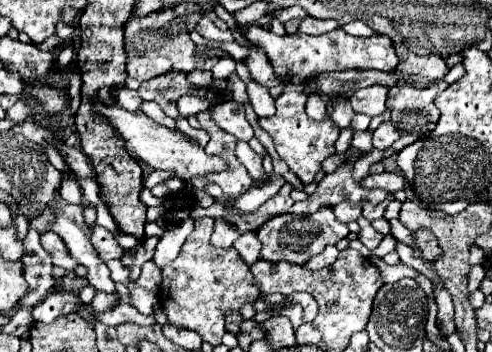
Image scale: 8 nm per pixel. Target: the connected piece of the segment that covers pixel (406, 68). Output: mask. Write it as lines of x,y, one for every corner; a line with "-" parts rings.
395,44
395,50
397,50
397,56
401,58
397,70
403,70
403,72
415,74
415,76
425,76
429,80
441,80
449,72
445,60
437,54
417,56
403,44

